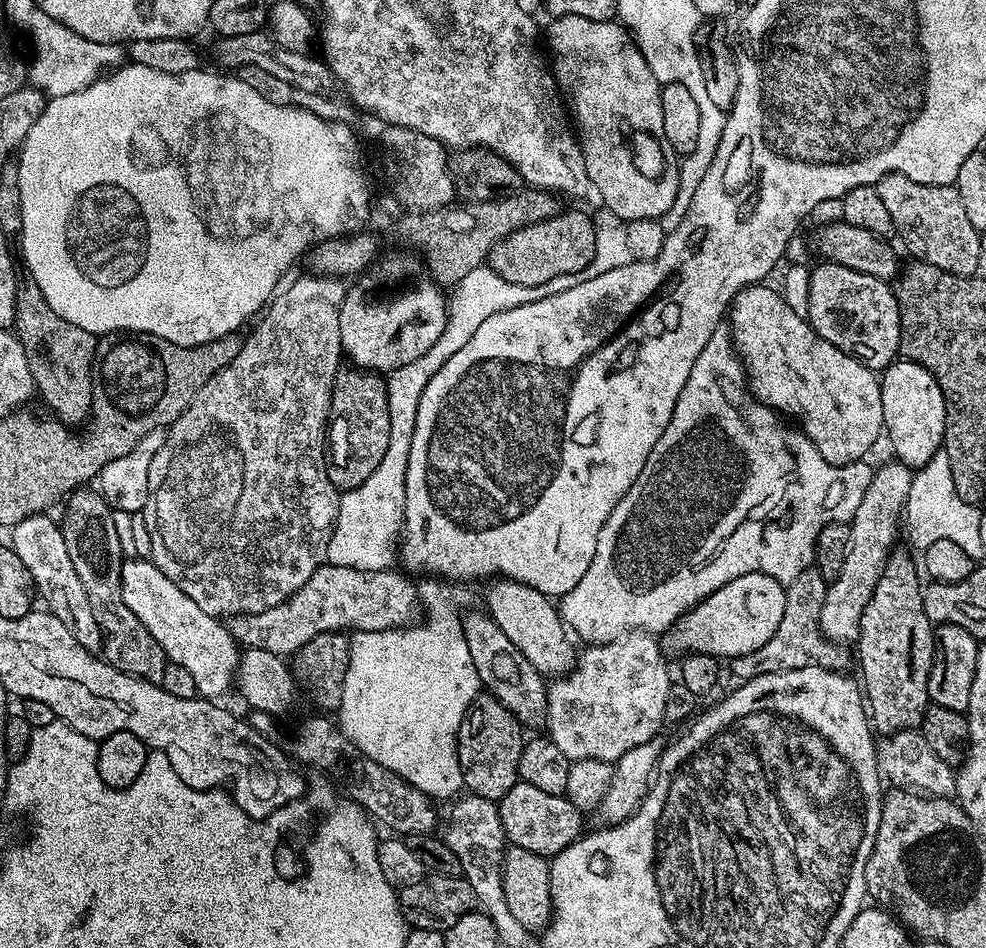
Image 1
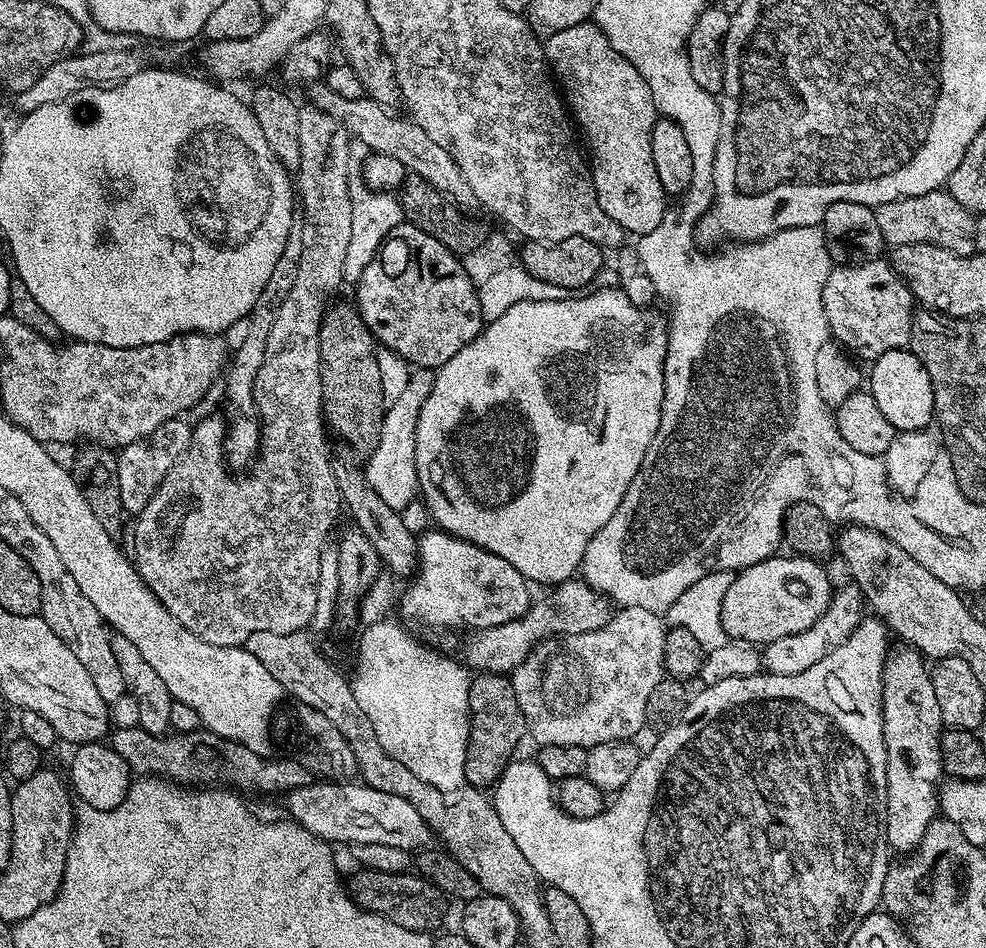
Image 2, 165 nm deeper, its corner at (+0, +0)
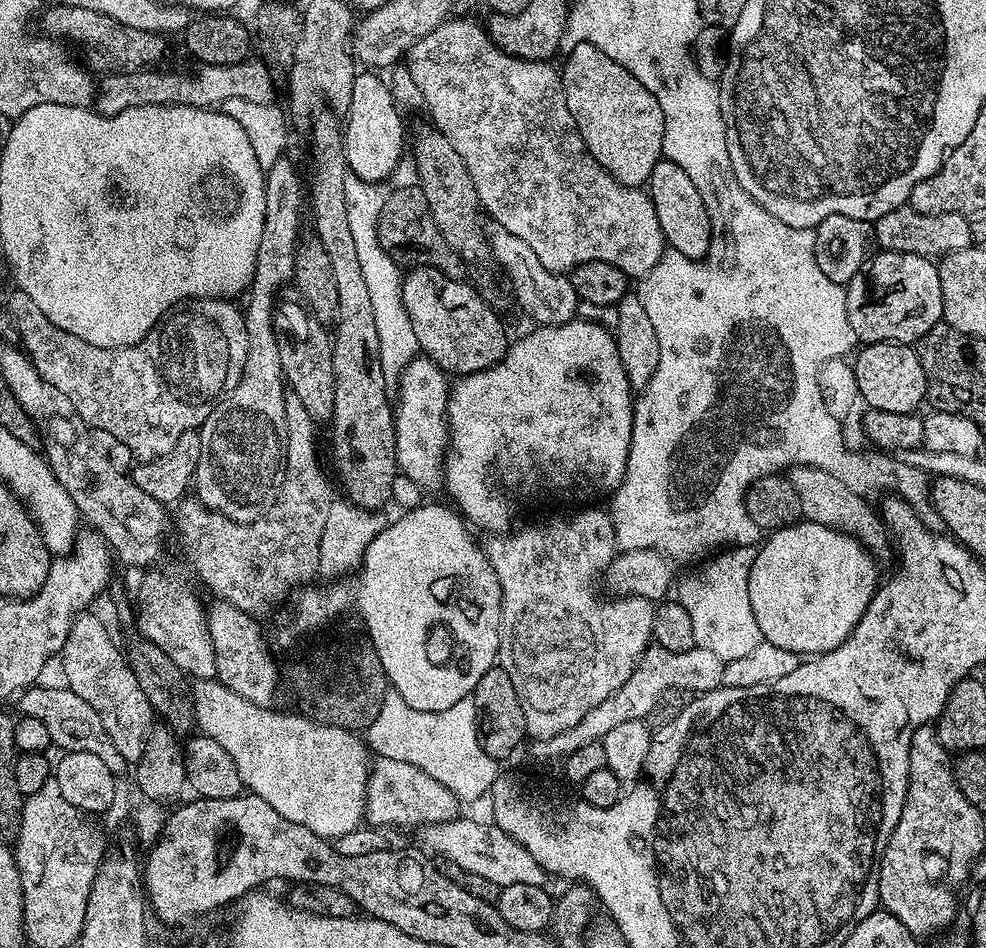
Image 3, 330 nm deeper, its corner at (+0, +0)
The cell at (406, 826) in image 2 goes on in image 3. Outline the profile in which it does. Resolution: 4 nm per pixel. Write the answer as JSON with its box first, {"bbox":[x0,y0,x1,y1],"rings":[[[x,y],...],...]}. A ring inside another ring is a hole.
{"bbox":[418,819,546,888],"rings":[[[464,819],[423,825],[418,832],[421,840],[419,843],[433,857],[455,862],[462,866],[462,870],[470,870],[470,874],[479,874],[489,882],[497,884],[499,888],[514,886],[518,882],[526,882],[526,886],[541,886],[545,883],[546,873],[538,866],[538,862],[534,862],[530,850],[526,850],[517,840],[506,835],[495,822],[483,824],[480,820]]]}

